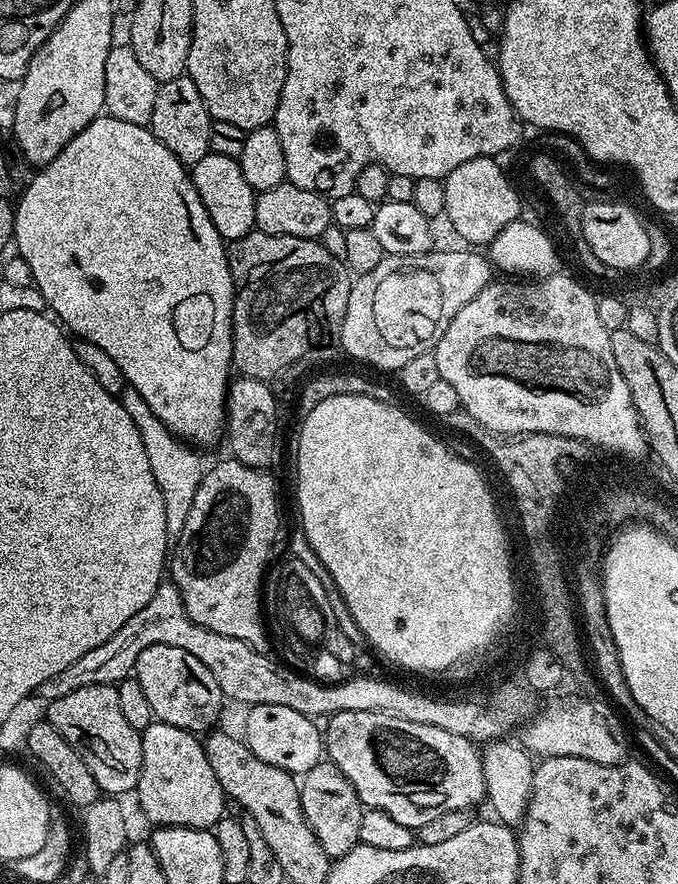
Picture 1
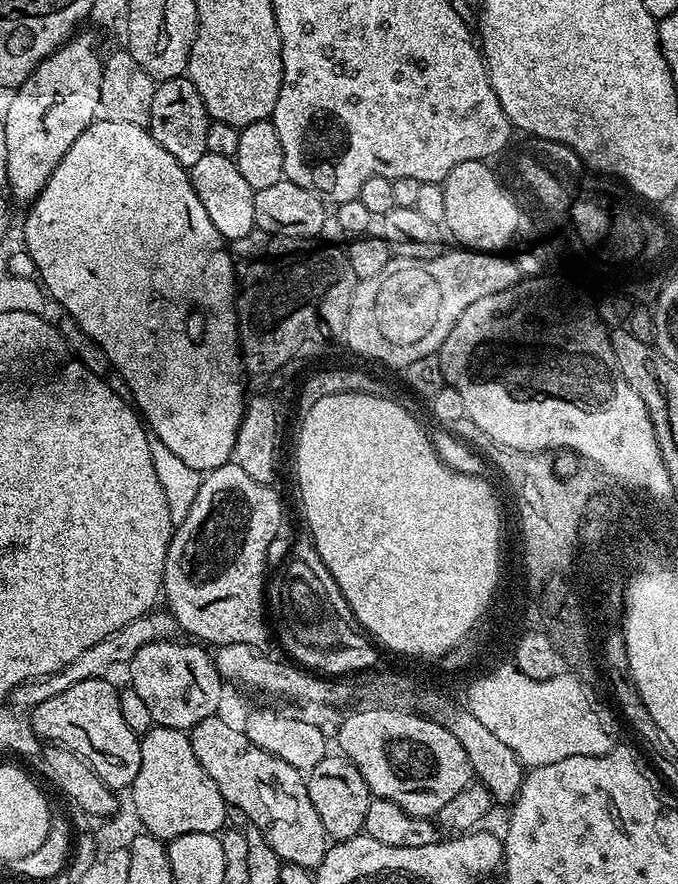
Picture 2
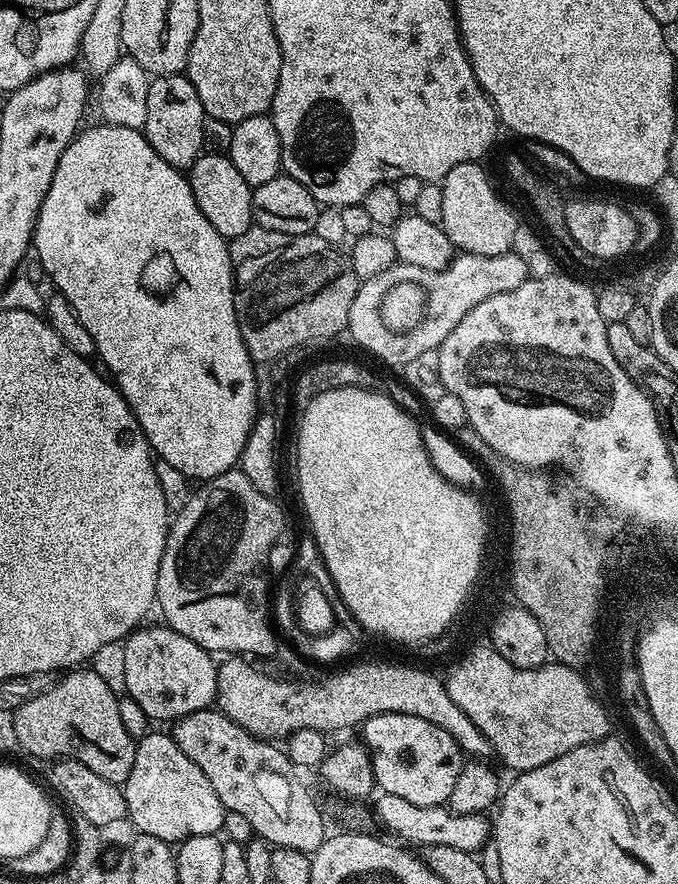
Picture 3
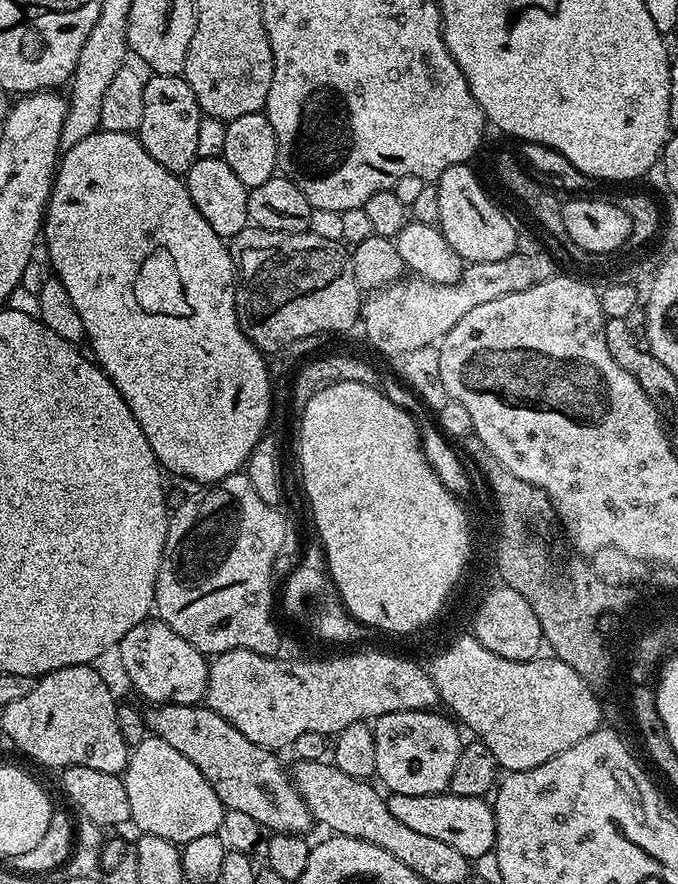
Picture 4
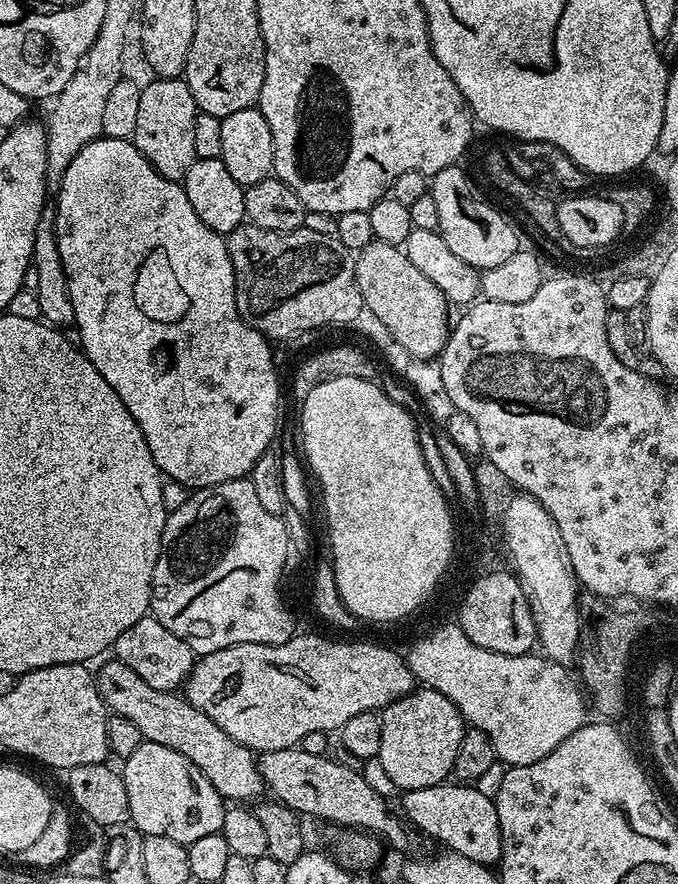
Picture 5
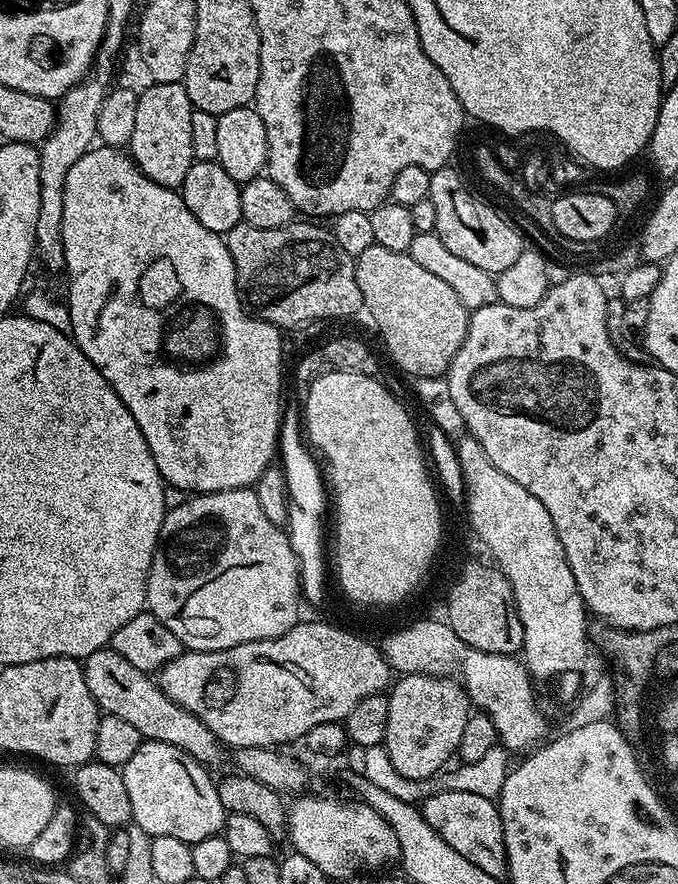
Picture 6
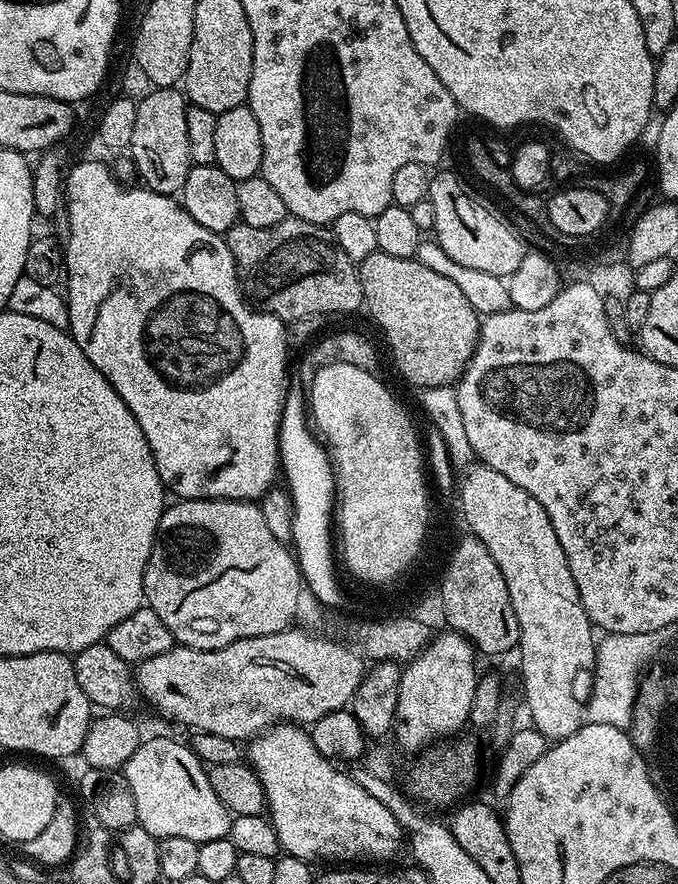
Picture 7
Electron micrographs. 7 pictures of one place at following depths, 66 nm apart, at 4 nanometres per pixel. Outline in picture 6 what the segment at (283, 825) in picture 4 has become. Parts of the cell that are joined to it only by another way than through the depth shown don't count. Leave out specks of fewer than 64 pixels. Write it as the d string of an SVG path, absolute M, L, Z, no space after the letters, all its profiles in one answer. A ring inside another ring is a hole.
M110 646L94 650L94 654L83 657L82 663L86 687L103 715L123 718L125 722L132 723L144 740L178 746L178 750L190 754L190 758L194 758L199 764L213 766L212 764L219 762L222 745L210 726L206 726L206 722L202 722L190 710L178 706L178 702L166 698L159 683L149 673L126 662L126 658L122 658L122 654L118 654Z

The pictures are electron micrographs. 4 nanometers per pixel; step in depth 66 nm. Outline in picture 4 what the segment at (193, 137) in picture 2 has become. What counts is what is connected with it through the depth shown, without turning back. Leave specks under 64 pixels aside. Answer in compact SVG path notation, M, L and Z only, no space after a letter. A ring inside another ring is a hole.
M149 75L144 81L142 94L140 144L146 154L158 162L158 166L166 166L166 170L177 174L186 174L198 158L198 122L201 115L198 98L194 98L194 90L190 90L183 75Z

